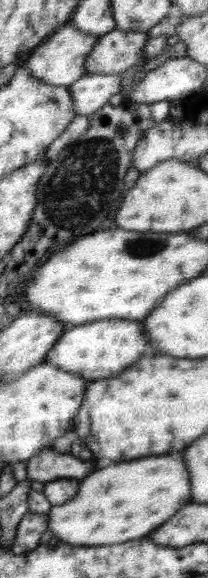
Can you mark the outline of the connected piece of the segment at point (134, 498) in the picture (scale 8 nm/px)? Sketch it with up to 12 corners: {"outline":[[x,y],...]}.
{"outline":[[182,451],[104,463],[48,529],[70,545],[141,539],[192,503]]}

